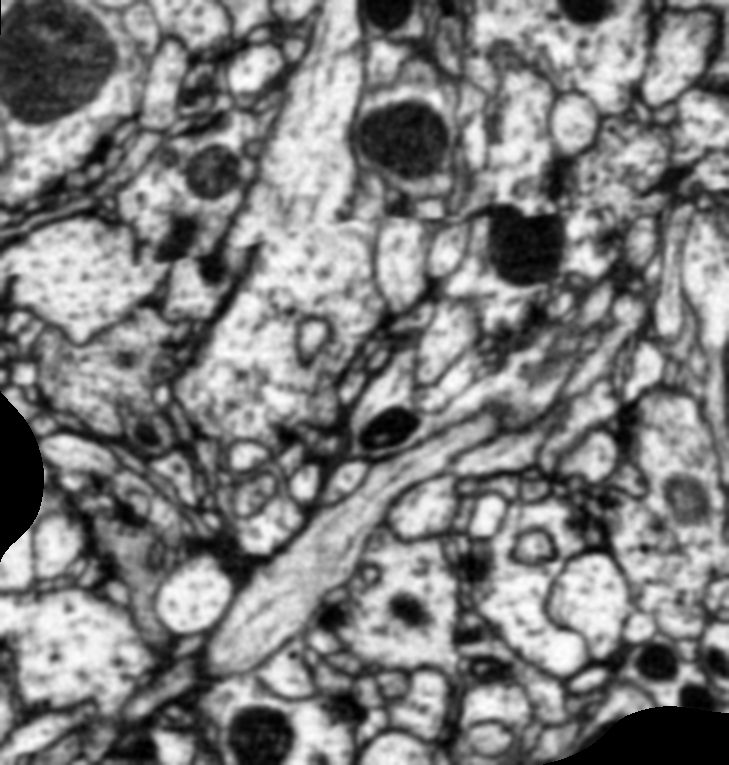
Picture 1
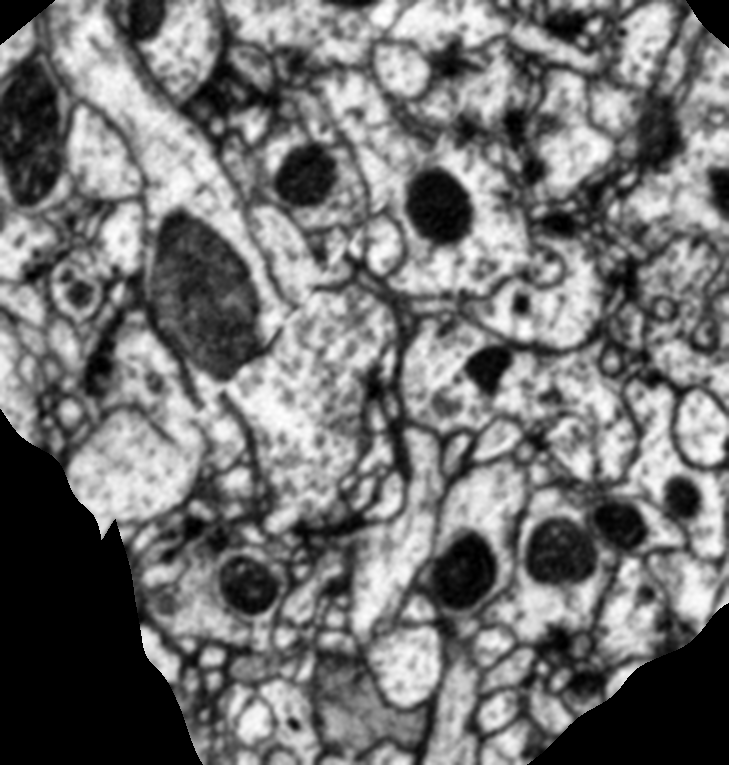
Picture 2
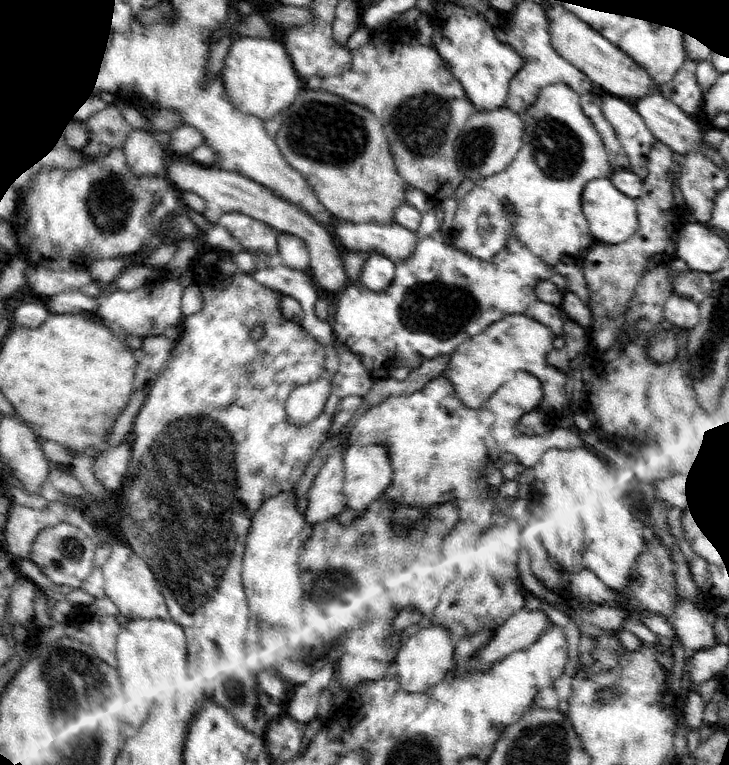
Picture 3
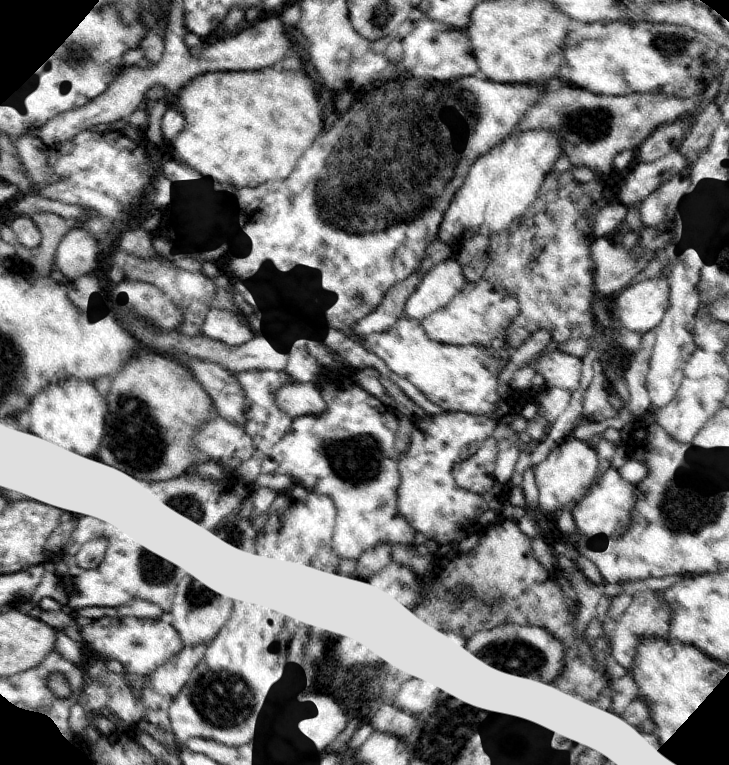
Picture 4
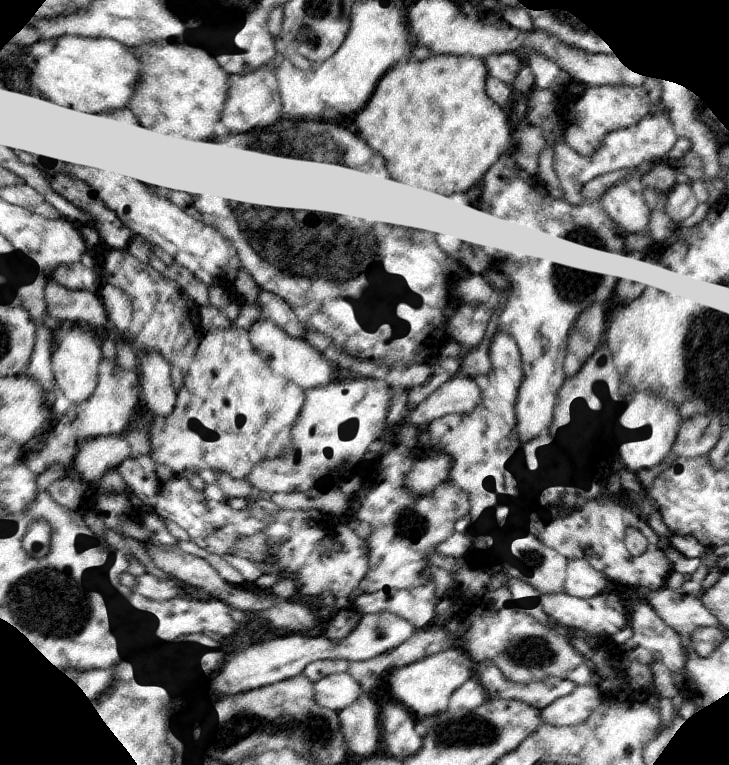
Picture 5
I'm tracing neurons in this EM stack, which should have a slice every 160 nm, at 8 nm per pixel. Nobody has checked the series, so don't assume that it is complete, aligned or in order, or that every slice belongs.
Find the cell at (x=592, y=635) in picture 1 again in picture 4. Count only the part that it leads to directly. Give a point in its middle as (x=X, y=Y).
(x=312, y=724)

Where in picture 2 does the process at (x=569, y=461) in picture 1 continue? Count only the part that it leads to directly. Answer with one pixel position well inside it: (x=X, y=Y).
(x=633, y=318)

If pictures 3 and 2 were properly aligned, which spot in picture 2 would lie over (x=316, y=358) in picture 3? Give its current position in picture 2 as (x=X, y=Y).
(x=372, y=370)

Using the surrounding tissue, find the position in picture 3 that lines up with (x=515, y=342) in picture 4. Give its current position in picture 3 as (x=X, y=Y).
(x=420, y=510)

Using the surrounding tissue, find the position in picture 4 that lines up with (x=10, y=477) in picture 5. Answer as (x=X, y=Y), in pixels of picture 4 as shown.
(x=706, y=371)

